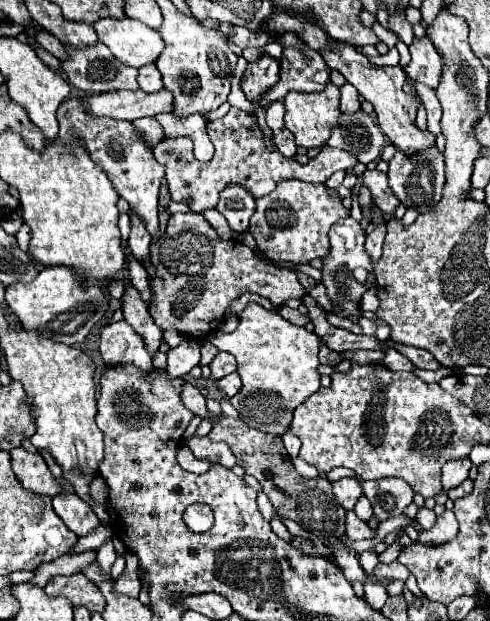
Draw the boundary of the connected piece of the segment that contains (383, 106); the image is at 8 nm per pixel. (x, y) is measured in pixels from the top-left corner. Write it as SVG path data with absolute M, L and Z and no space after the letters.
M333 41L321 51L321 55L325 57L325 61L331 69L337 69L375 107L379 127L383 129L383 133L391 139L391 143L399 151L403 151L405 155L419 155L419 153L423 153L423 151L427 151L435 145L435 137L415 125L415 111L417 111L419 99L415 95L407 95L403 91L403 83L407 81L407 75L405 75L403 67L399 67L399 65L395 65L395 67L375 67L365 55L361 55L349 43L335 45L335 41Z

